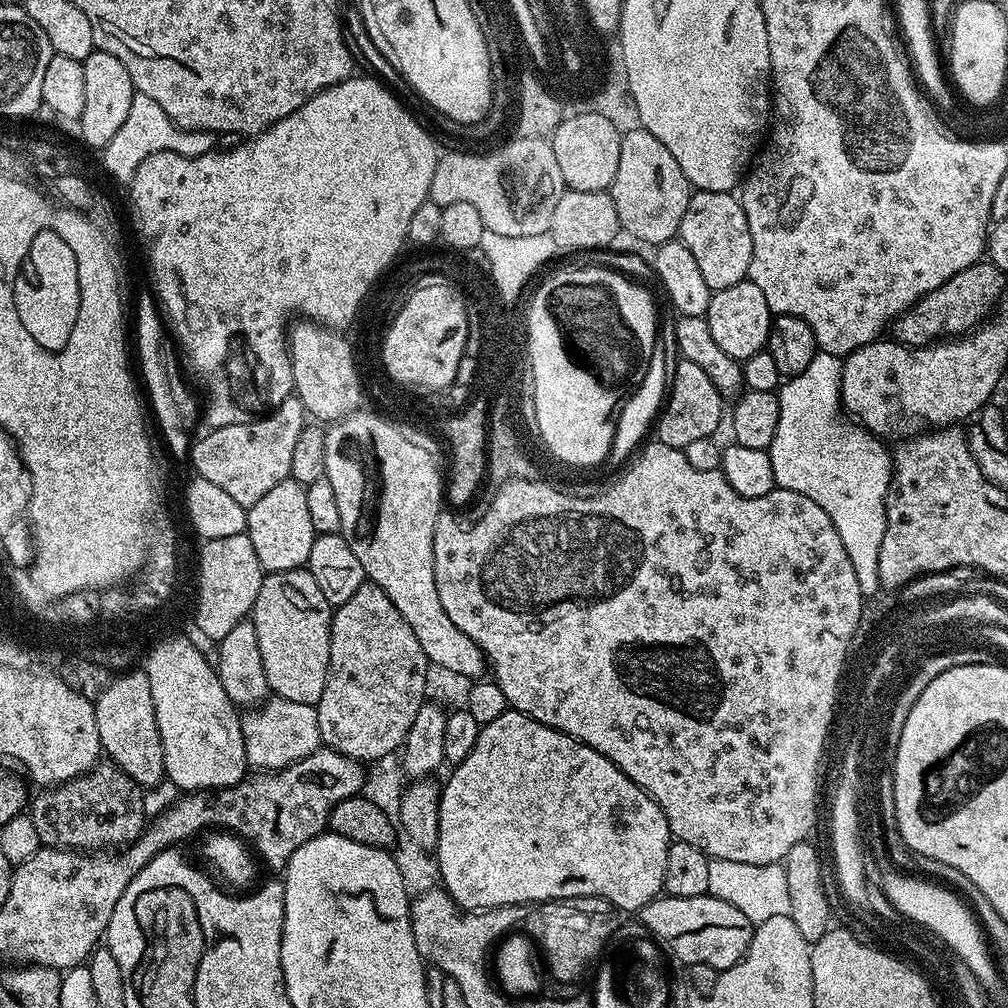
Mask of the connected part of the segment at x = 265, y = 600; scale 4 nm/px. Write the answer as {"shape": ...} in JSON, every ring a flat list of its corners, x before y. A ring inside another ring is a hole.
{"shape":[[307,567,269,572,265,575,250,613,250,621,257,631,262,666,265,668,266,682,273,697,313,705,322,698,330,662,333,611,333,605,329,604,326,594,322,594,318,582,314,582,314,574,310,574]]}

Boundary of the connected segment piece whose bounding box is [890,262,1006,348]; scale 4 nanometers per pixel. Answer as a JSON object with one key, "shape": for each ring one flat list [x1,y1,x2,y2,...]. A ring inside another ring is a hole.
{"shape":[[990,262,966,266,966,270,954,274,950,282,942,282,938,290,926,294,901,316,897,316,890,325,891,335,910,348,921,348,941,338,956,338,967,334,983,324,986,314,995,309,1000,295,1006,290,1004,280,1005,273,998,271]]}

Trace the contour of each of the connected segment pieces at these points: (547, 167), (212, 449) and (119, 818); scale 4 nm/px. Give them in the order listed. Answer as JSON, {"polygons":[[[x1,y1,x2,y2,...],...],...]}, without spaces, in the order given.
{"polygons":[[[521,134,517,140,512,140,509,144,504,144,501,148,496,148,493,152,484,152,479,156,476,152,448,152,439,157,434,170,434,182,430,182,429,197,434,203,440,205,441,208,450,206,454,202,470,202,470,206,474,206,478,210,478,214,482,214,482,222,487,231,494,234,507,234,510,238,530,238,530,234,542,234,548,232,550,222,554,218,554,209,558,206,558,198,562,198,562,194,566,191,566,185,562,178,562,169,558,167,558,161,554,159,554,150,551,143,547,139,541,138,539,135]],[[294,394,271,410,273,412,261,420,249,418,243,424,231,424,205,431,205,436,197,444,195,441,190,448,190,461,196,467,195,475,206,482,214,482,214,486,221,488,225,494,230,494,230,498,234,498,234,502,238,502,246,510,252,508,258,498,264,497,274,486,278,486,278,482,289,479,294,446,306,423,302,402]],[[98,762,73,780,37,792,40,793,30,800,30,815,45,848,104,850,107,844,127,846,146,827,145,789,111,762]]]}

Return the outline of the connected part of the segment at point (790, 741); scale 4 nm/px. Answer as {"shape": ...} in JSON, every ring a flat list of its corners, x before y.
{"shape":[[653,439,651,443,645,443,639,449,635,459,623,469,624,477,605,496,571,496,568,492,559,492,552,484,543,484,540,478,507,480,495,489,496,493,493,494,488,509,481,514,480,521,469,528,459,528,452,521,451,511,441,511,434,526,434,582,438,586,438,598,450,622,454,622,454,626,458,626,458,630,462,630,462,634,470,637,484,652,484,659,490,665,496,685,506,694,509,709,526,714,554,730,565,732,567,736,573,736,578,742,598,750,598,754,614,762,614,766,618,766,618,770,630,777,662,810,662,814,668,819,668,828,676,840,690,842,690,846,698,846,698,850,702,850,709,858,752,863,754,866,780,864,795,844,803,844,811,837,808,835,816,824,817,789,822,779,814,763,814,756,823,750,820,740,823,740,829,709,832,707,833,689,837,684,836,673,841,670,842,660,852,645,856,627,860,625,860,615,864,613,866,597,858,594,860,587,858,582,854,582,854,578,858,577,854,574,854,566,850,566,850,558,846,558,846,550,842,550,842,538,838,538,838,530,834,530,830,514,826,514,826,510,822,510,818,502,810,502,806,494,777,487,762,498,742,498,742,494,737,494,731,488,730,482,726,482,724,473,720,470,694,470,694,466,686,462,686,454,681,449,666,446,658,439]]}

